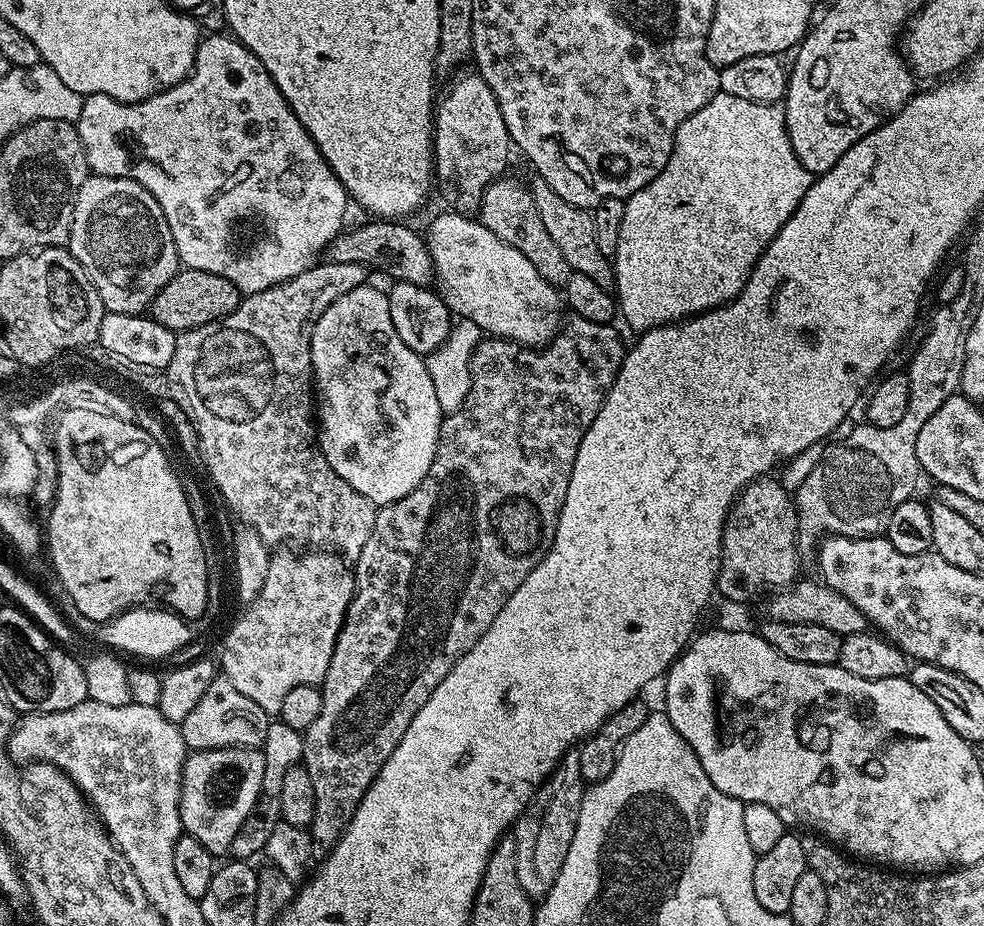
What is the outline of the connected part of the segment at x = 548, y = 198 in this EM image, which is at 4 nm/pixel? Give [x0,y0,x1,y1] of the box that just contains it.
[530,175,616,290]

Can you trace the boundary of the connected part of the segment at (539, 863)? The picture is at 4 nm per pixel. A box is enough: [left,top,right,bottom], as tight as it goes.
[514,750,586,901]

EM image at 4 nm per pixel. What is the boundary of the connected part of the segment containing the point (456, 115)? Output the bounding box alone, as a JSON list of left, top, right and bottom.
[434,74,510,210]

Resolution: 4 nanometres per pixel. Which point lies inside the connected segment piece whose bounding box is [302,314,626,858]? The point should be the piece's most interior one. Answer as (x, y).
(439, 564)

